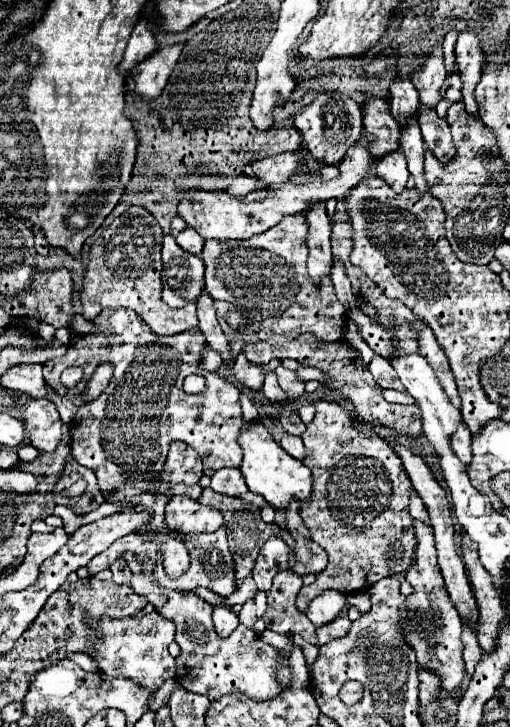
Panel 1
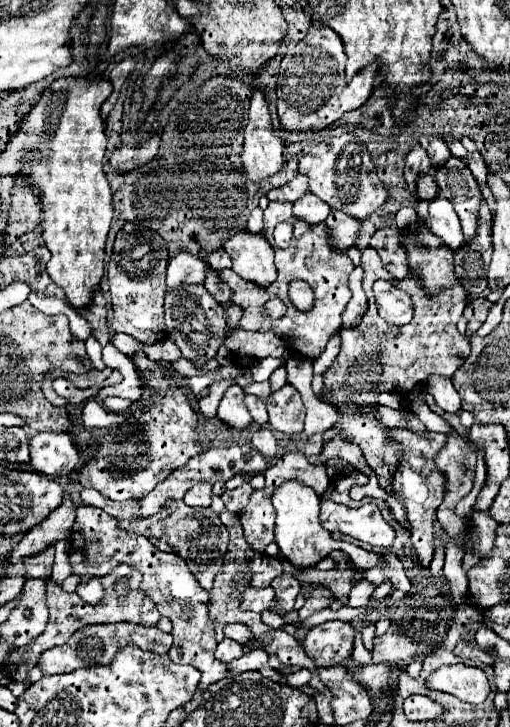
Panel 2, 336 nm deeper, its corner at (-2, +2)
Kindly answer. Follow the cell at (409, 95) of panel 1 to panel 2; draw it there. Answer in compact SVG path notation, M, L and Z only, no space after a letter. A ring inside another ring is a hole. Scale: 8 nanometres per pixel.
M416 143L416 145L410 149L410 153L406 155L406 165L404 165L404 177L406 177L406 183L410 185L410 191L412 191L412 193L416 193L416 191L414 191L416 177L418 177L420 173L428 173L428 171L430 171L430 159L428 159L428 155L426 155L426 149L424 149L420 143Z

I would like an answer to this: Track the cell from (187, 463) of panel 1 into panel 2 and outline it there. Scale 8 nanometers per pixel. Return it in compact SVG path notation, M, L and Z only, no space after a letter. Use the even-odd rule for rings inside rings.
M196 483L184 495L184 503L190 505L190 507L208 507L210 505L210 495L212 495L212 485L210 483Z

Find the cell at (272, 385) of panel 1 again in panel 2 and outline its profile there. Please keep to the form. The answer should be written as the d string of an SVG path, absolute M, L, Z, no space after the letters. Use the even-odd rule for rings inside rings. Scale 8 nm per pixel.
M284 385L280 391L272 393L266 407L270 415L268 423L272 425L272 429L288 435L300 433L304 429L306 407L300 393L292 385Z

